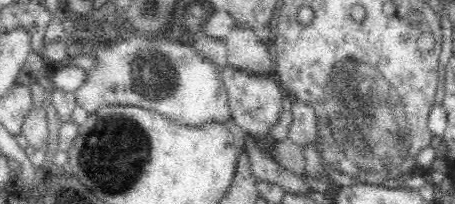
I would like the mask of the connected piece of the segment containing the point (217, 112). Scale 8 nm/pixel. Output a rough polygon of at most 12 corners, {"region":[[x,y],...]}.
{"region":[[125,33],[89,55],[88,115],[232,119],[221,70],[175,39]]}

